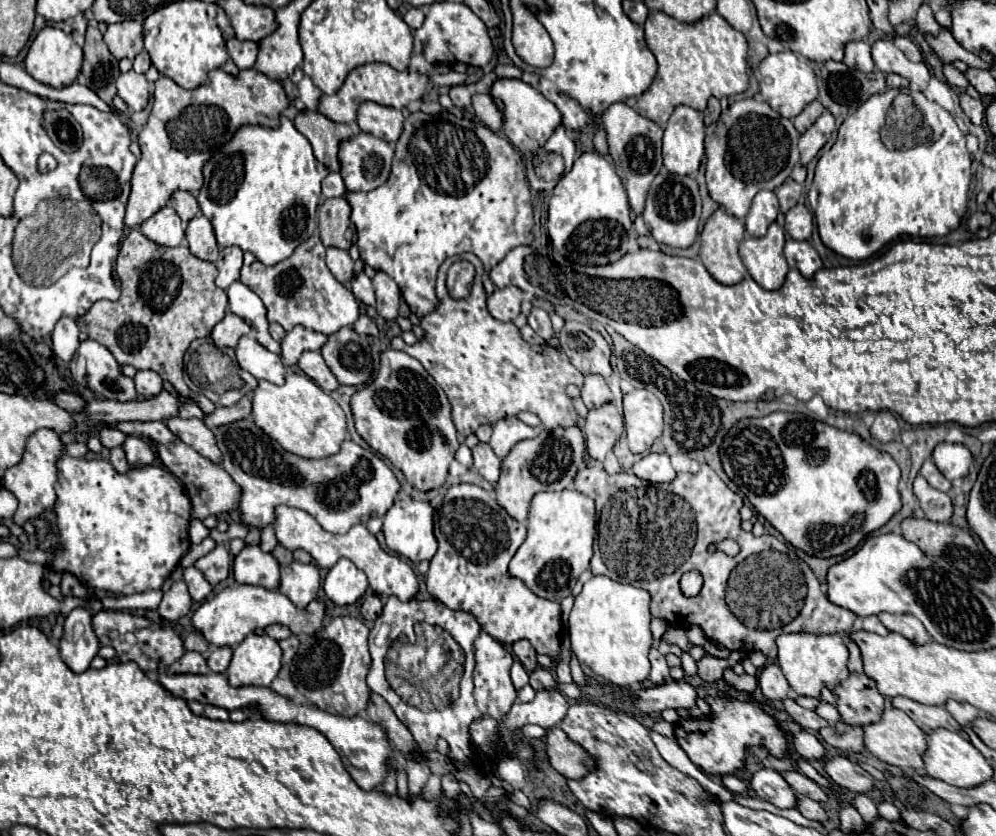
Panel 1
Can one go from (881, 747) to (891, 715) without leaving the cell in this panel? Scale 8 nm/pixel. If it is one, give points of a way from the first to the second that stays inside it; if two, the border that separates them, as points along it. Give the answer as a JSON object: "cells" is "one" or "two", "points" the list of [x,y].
{"cells":"one","points":[[893,732]]}

